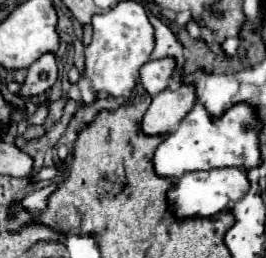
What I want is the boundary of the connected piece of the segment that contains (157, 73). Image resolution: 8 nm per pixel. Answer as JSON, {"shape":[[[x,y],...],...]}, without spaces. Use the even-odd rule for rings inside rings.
{"shape":[[[159,59],[159,61],[149,61],[141,67],[139,73],[139,83],[145,87],[145,91],[155,97],[157,93],[161,93],[167,87],[167,79],[171,77],[175,69],[173,59]]]}

